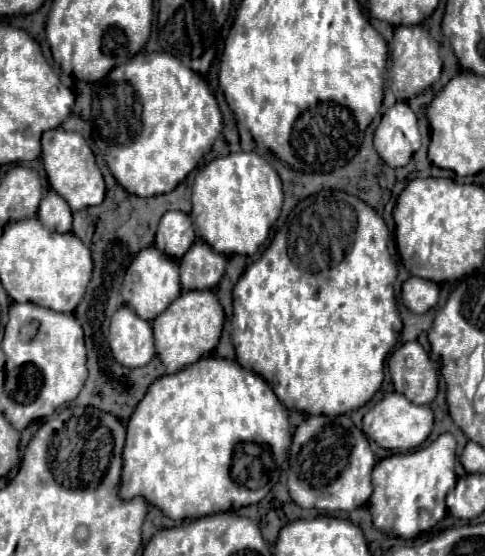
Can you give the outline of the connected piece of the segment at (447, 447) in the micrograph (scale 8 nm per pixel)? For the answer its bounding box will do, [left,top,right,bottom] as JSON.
[369,433,457,539]

